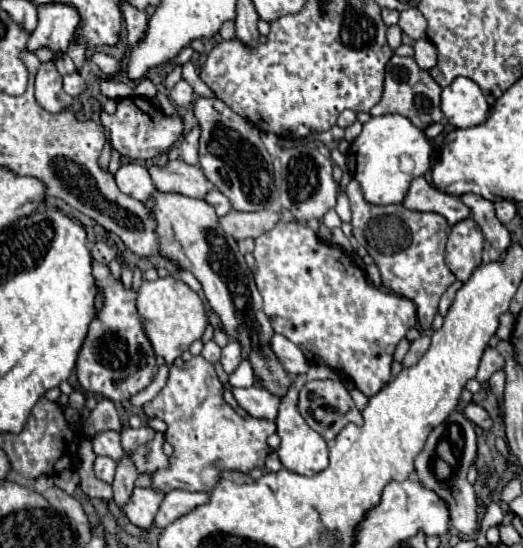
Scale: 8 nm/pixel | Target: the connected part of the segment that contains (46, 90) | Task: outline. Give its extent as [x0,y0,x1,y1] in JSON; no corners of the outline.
[35,62,83,114]

